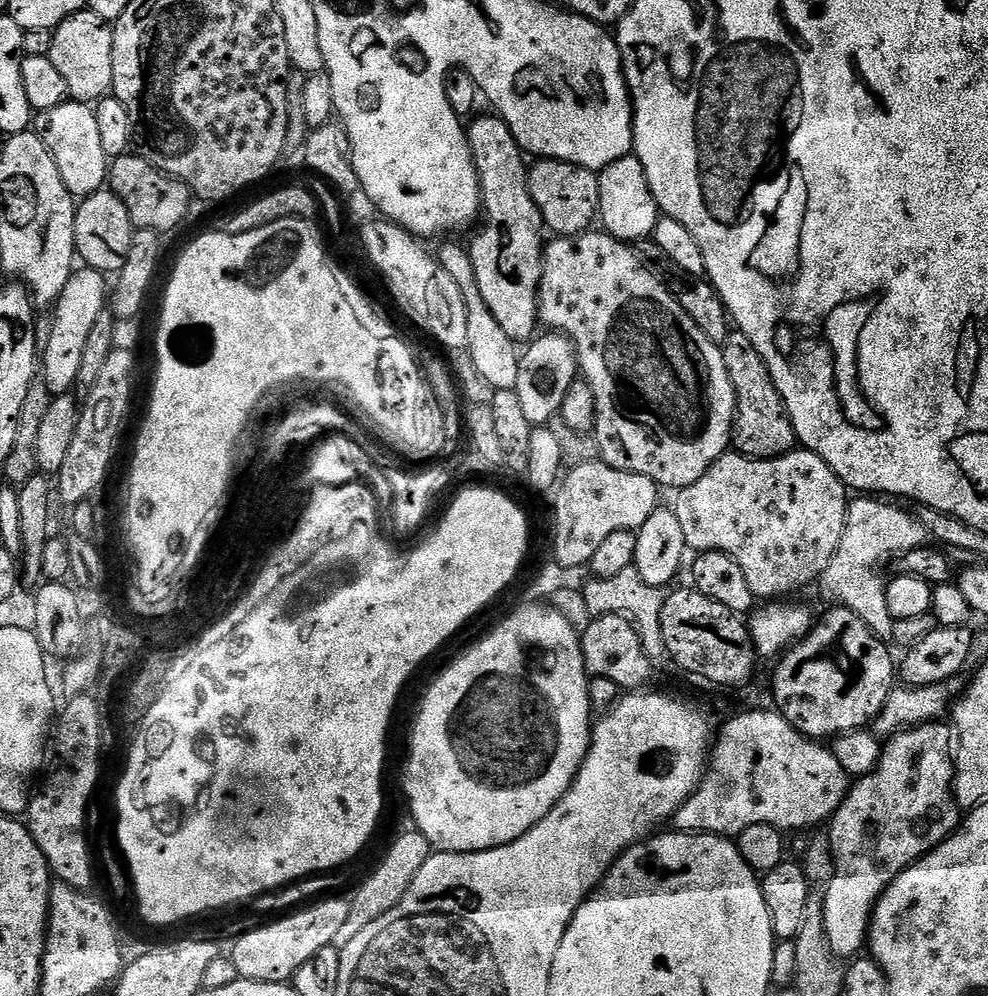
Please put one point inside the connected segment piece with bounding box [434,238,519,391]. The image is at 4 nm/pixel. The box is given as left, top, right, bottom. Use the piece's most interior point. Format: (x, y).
(495, 357)

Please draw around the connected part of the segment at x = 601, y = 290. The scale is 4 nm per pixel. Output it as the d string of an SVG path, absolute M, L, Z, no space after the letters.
M589 230L580 236L562 236L547 241L540 286L536 289L536 314L539 323L545 329L567 336L576 345L579 375L590 386L596 403L594 439L599 448L599 459L611 468L642 474L661 489L679 490L698 482L698 478L702 478L702 474L706 474L706 470L710 470L710 466L714 466L714 462L721 460L729 451L732 442L732 424L736 420L736 387L730 382L730 374L726 374L726 362L720 353L721 345L706 338L706 334L698 330L690 314L682 310L675 295L668 291L667 283L663 279L659 280L648 269L651 267L641 260L633 249L631 252L628 248L631 247L625 241L615 240L603 230Z

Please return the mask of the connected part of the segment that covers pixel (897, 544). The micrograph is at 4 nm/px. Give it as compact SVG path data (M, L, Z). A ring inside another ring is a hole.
M858 496L851 499L848 503L848 510L846 516L846 526L843 527L842 541L840 541L838 550L835 551L834 558L830 560L830 565L820 576L818 587L828 596L833 596L837 605L850 608L852 611L863 618L866 626L875 636L881 638L888 638L892 635L892 625L894 623L890 610L886 606L887 588L884 578L873 569L881 560L886 558L896 558L908 553L910 550L925 547L929 541L928 531L922 526L920 520L912 513L908 514L906 511L892 506L890 502L873 498L870 496Z

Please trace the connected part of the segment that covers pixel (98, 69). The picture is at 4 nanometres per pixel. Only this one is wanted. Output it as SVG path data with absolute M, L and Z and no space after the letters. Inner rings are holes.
M85 10L66 18L52 32L52 45L47 55L66 81L73 101L99 102L112 92L114 38L109 21L98 18L98 14Z

